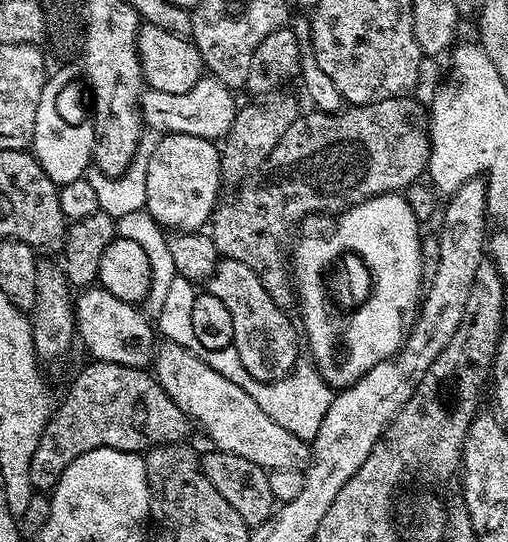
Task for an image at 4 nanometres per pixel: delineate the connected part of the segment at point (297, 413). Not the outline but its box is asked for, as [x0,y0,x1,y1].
[201,345,336,441]

